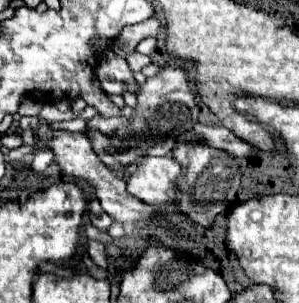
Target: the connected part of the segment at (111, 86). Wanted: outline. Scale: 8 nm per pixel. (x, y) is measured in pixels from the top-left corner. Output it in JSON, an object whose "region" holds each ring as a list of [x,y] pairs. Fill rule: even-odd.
{"region":[[[108,51],[108,53],[104,53],[100,57],[100,65],[96,69],[96,75],[100,79],[102,91],[110,93],[110,95],[112,93],[122,95],[124,89],[134,91],[138,87],[128,63],[122,57],[118,57],[116,53],[112,53],[112,51]]]}

